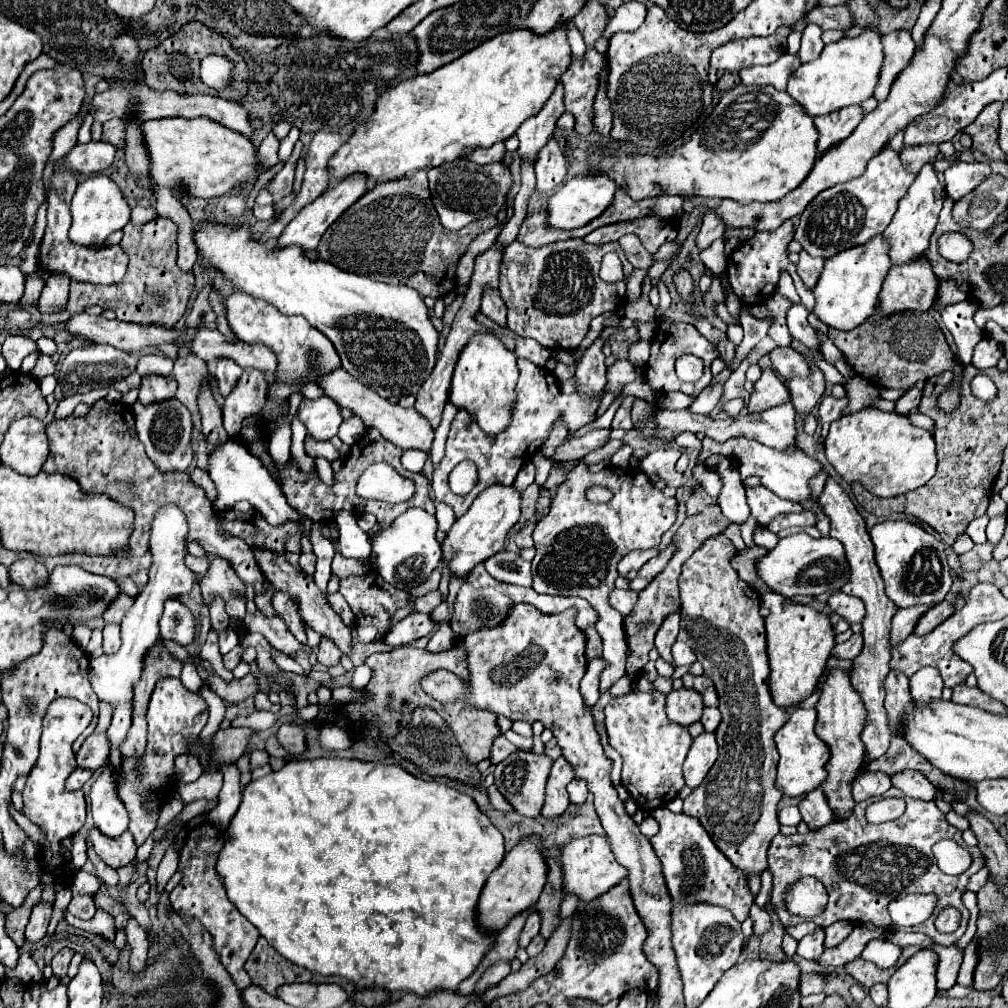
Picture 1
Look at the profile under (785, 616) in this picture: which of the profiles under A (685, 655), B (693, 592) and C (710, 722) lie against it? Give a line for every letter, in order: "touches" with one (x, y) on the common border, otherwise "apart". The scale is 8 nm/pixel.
A: apart
B: touches (770, 670)
C: apart

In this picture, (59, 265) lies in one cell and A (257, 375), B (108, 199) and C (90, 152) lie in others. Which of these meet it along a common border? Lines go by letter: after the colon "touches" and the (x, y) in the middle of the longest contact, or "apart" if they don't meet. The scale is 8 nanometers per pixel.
A: apart
B: touches (70, 222)
C: touches (68, 170)

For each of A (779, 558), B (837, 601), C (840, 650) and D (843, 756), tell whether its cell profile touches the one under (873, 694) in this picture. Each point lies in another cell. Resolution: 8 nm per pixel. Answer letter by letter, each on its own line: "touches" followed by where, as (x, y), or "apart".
A: touches (845, 558)
B: touches (859, 599)
C: touches (862, 646)
D: touches (864, 710)

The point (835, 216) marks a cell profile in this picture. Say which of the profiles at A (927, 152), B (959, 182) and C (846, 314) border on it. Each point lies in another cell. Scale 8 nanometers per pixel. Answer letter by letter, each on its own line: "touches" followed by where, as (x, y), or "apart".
A: touches (903, 166)
B: apart
C: touches (854, 246)

